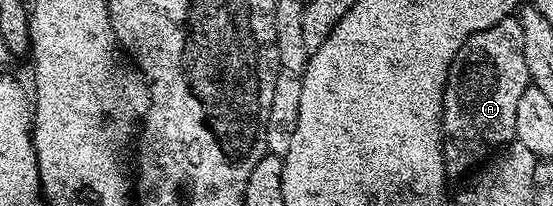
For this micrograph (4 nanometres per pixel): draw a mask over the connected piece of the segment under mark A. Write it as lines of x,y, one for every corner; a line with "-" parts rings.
515,16
504,17
494,23
494,27
469,35
448,66
448,82
444,88
440,112
444,167
449,174
464,173
471,165
479,166
489,156
488,149
499,150
516,141
514,119
518,119
518,99
522,99
529,87
526,55
522,55
522,27

